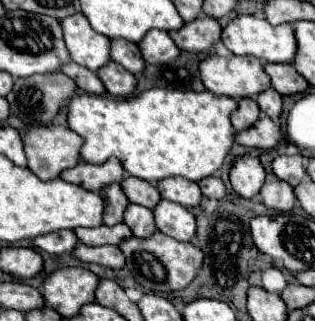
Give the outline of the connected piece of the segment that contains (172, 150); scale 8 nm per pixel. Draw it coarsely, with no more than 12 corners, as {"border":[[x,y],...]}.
{"border":[[75,95],[81,157],[149,183],[217,175],[237,99]]}

